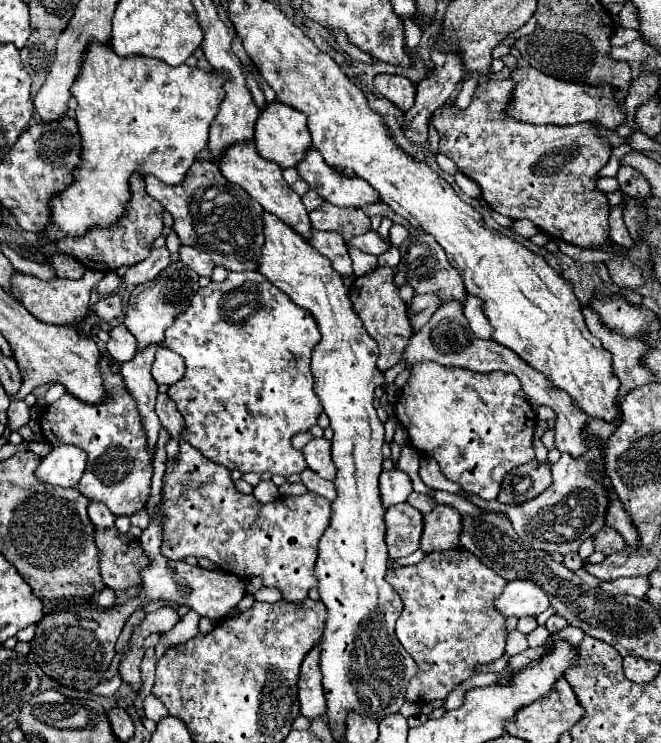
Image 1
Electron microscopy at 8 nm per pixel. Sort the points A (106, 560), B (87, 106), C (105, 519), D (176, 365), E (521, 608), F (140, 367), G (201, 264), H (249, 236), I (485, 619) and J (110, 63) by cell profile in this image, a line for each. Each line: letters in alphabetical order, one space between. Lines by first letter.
A
B J
C
D
E
F
G
H
I

